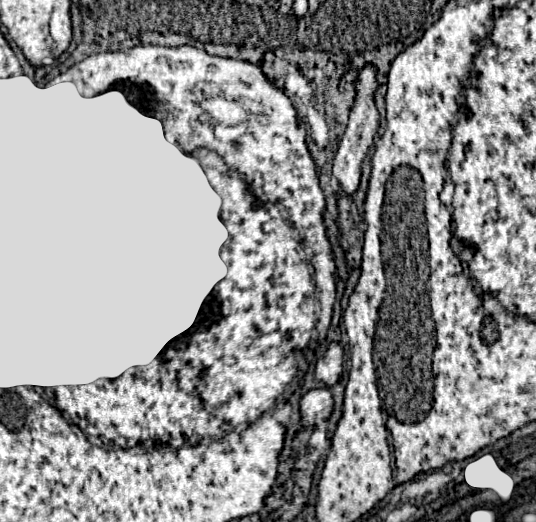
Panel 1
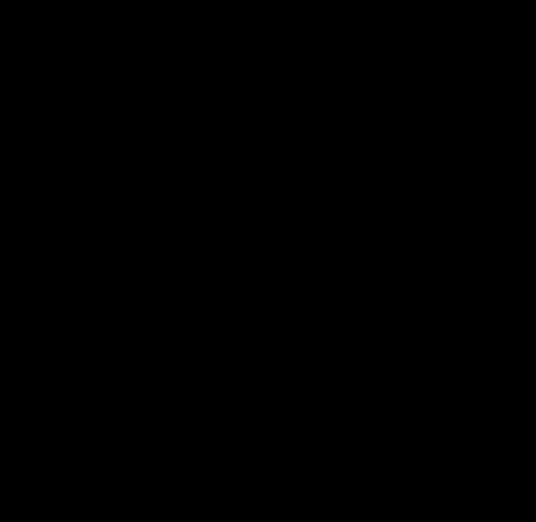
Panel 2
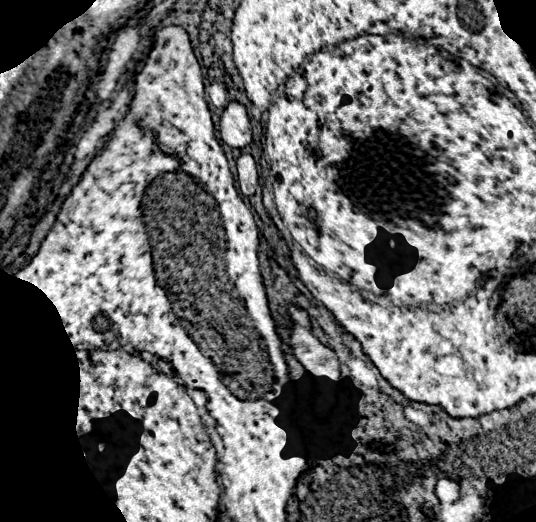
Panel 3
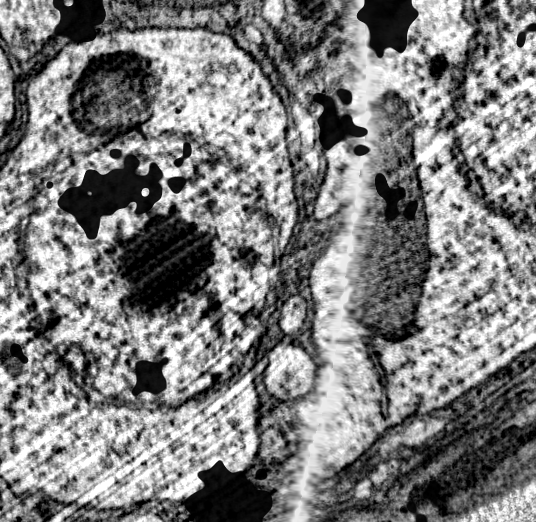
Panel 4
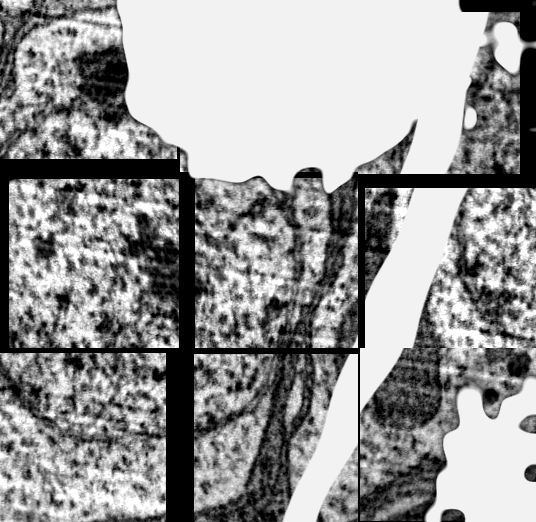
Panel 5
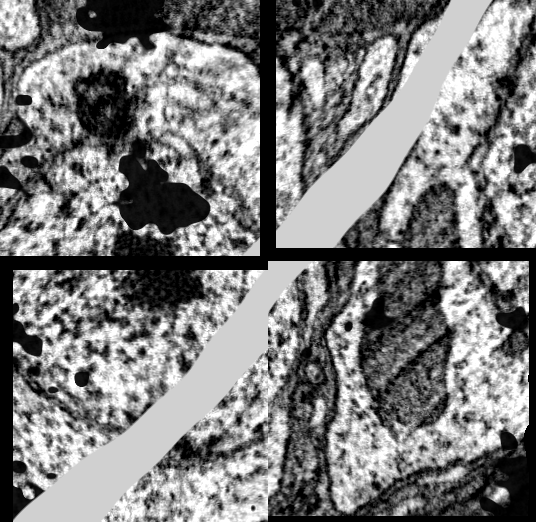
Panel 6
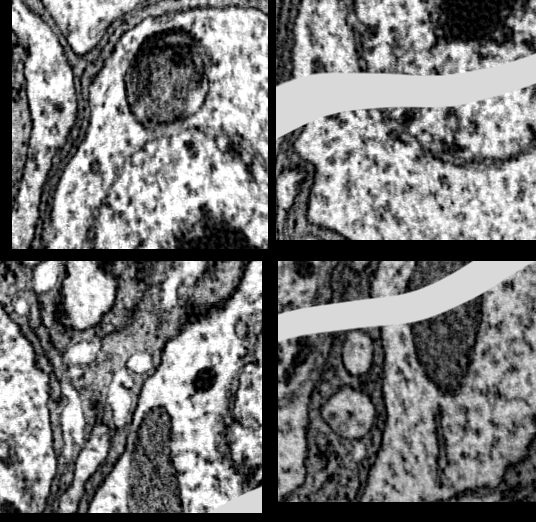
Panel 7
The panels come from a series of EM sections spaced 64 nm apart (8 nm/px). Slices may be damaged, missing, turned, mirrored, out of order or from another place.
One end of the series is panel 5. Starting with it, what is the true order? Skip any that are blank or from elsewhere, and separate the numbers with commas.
5, 6, 1, 3, 4, 7

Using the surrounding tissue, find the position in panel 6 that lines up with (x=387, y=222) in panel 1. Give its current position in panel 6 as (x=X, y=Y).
(x=408, y=239)

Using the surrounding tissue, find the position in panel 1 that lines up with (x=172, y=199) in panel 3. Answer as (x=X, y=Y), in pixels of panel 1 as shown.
(x=404, y=390)

